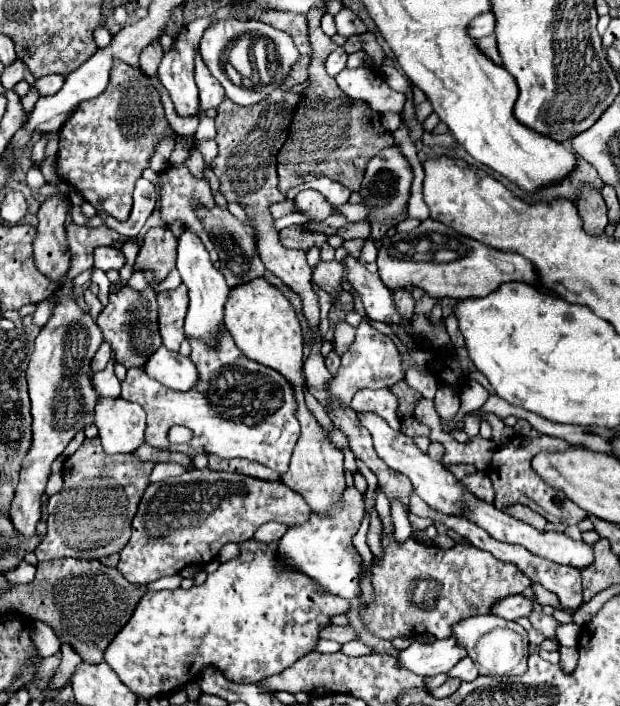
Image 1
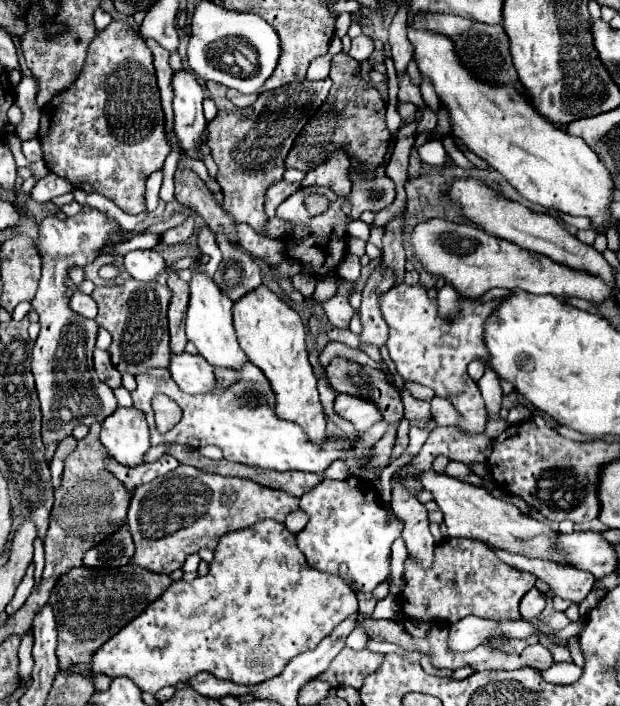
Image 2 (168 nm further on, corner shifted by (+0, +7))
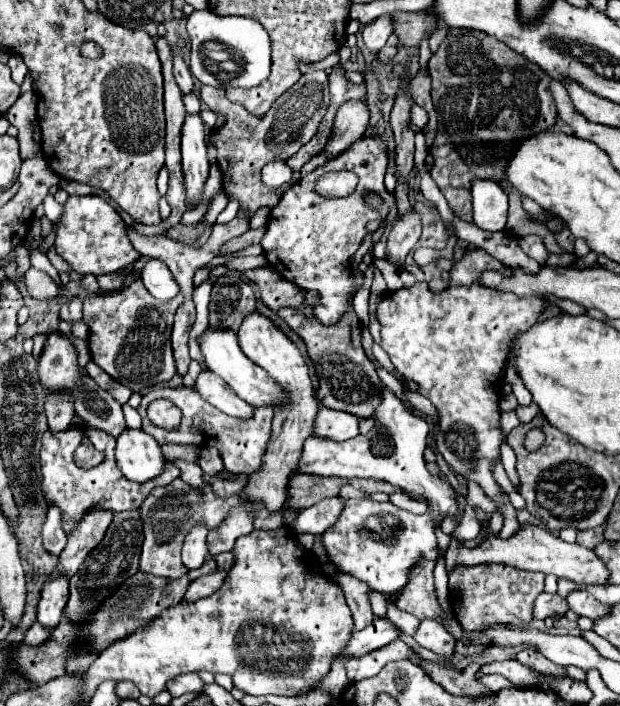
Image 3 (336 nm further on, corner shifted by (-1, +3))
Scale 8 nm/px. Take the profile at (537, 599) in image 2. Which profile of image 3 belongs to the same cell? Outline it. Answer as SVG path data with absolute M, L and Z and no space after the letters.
M540 594L536 604L534 604L534 618L562 618L568 612L568 602L566 598L560 598L558 594Z

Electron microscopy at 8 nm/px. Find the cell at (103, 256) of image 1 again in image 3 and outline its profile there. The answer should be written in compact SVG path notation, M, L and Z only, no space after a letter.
M150 260L144 266L140 278L146 284L148 292L160 302L170 302L180 292L178 282L174 280L172 272L160 260Z

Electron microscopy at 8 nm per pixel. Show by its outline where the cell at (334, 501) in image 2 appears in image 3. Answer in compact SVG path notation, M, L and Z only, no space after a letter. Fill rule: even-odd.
M346 500L344 512L338 522L322 534L322 542L326 544L326 552L330 552L330 560L334 560L336 566L352 576L358 576L360 580L366 580L376 592L390 596L408 584L410 570L414 566L422 560L438 562L442 556L434 534L436 526L438 524L428 514L416 516L390 502ZM368 520L378 524L370 526Z

